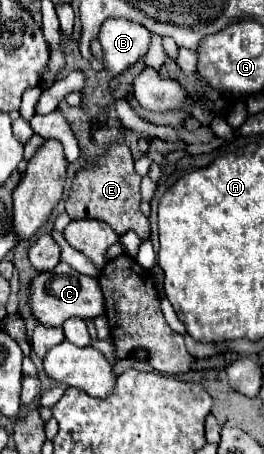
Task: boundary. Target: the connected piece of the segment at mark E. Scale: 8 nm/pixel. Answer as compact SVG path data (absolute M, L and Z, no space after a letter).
M113 146L97 164L85 164L71 186L67 198L67 214L71 220L99 220L109 224L119 236L135 230L141 238L149 234L149 220L139 210L141 176L135 174L133 158L127 146Z

